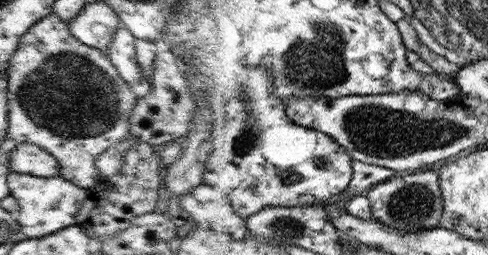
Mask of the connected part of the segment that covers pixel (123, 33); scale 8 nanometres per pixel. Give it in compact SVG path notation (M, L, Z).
M119 28L105 51L124 82L141 83L141 67L136 59L135 36L127 28Z

